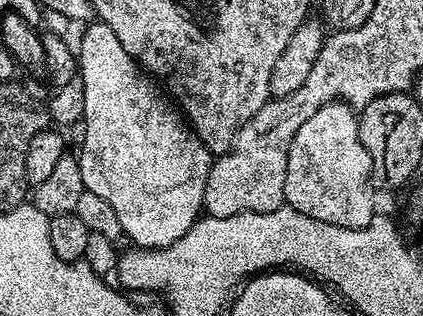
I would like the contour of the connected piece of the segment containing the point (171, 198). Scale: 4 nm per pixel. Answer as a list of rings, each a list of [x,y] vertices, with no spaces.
[[[90,22],[82,31],[85,32],[81,35],[81,51],[79,47],[79,77],[83,81],[83,109],[85,110],[83,118],[86,123],[86,137],[79,144],[79,158],[83,185],[87,191],[99,193],[99,197],[103,197],[109,202],[111,209],[115,209],[124,238],[126,240],[129,238],[130,244],[138,247],[166,247],[178,240],[187,229],[191,229],[191,225],[202,214],[210,168],[205,164],[205,159],[211,152],[205,148],[199,136],[193,134],[188,122],[183,118],[182,112],[175,109],[174,104],[162,94],[158,84],[148,74],[143,73],[142,68],[127,53],[127,49],[123,49],[123,45],[119,45],[119,37],[115,37],[115,33],[111,33],[111,29],[107,29],[105,23]]]

